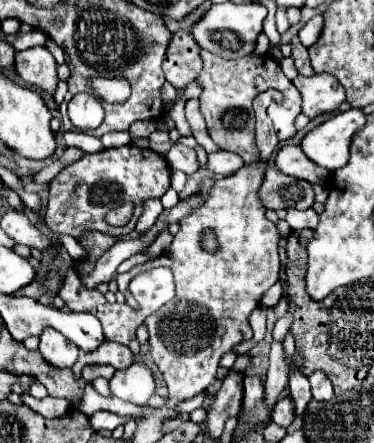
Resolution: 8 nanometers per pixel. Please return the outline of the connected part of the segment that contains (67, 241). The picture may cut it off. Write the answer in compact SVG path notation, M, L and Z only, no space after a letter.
M59 235L59 241L61 241L61 245L67 249L67 253L71 255L73 261L83 261L83 259L89 255L89 251L87 251L79 241L75 241L75 239L69 237L69 235Z

